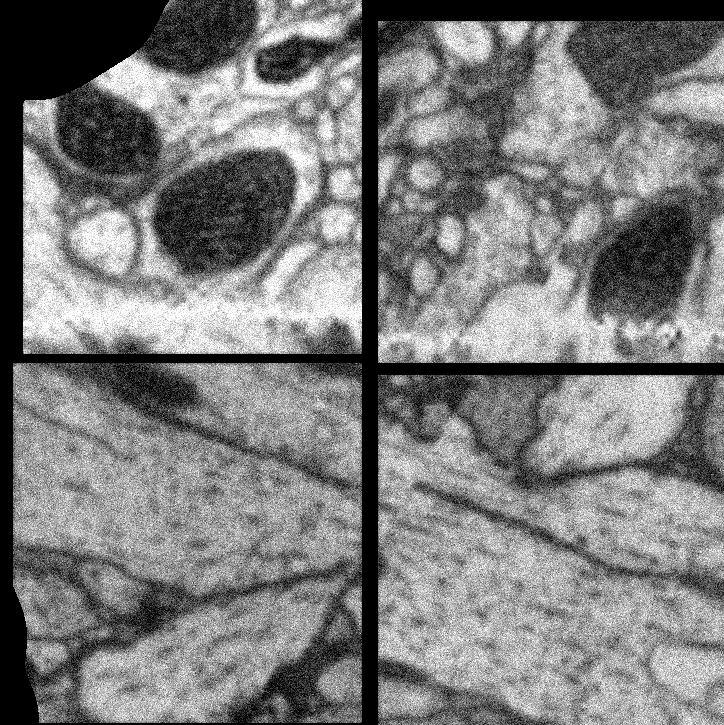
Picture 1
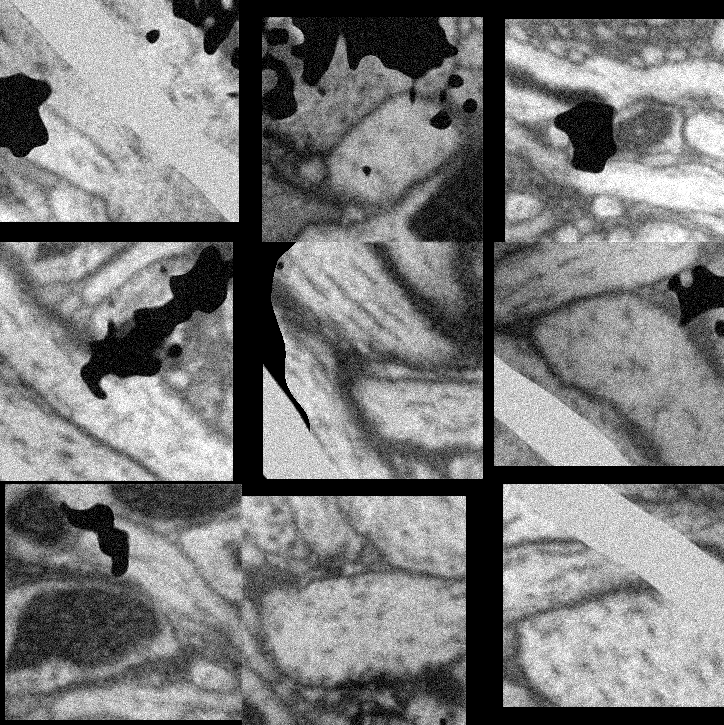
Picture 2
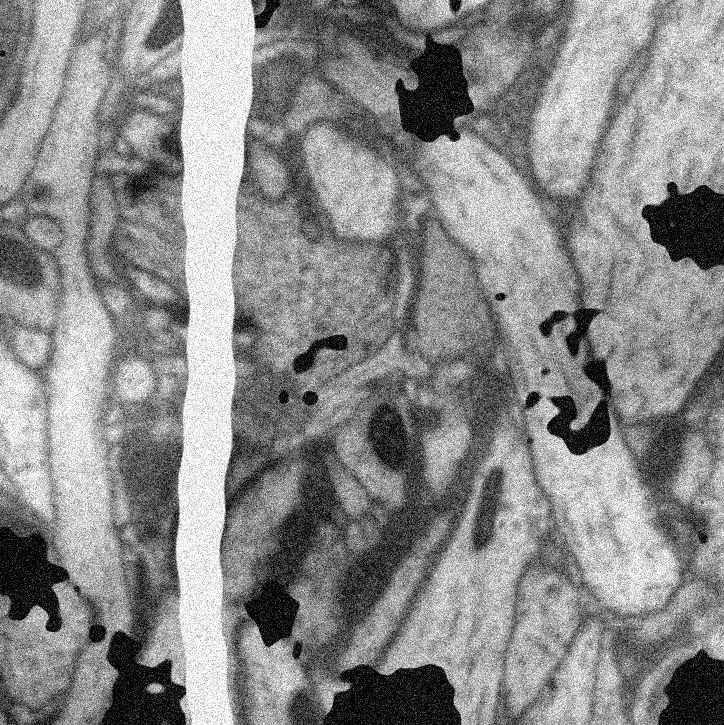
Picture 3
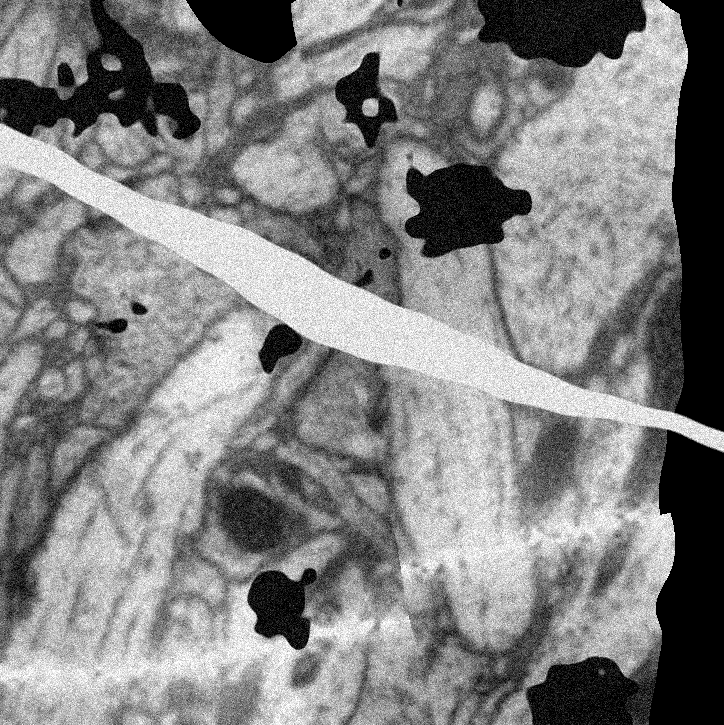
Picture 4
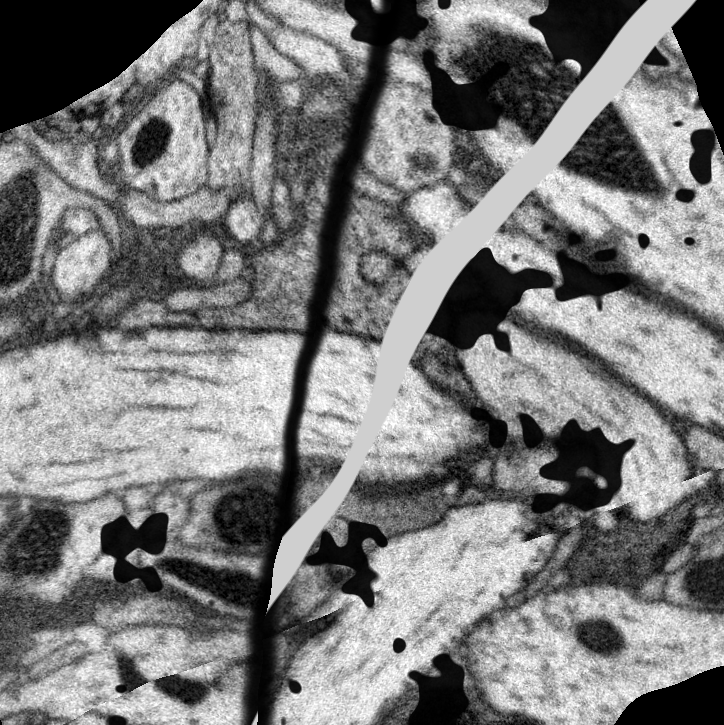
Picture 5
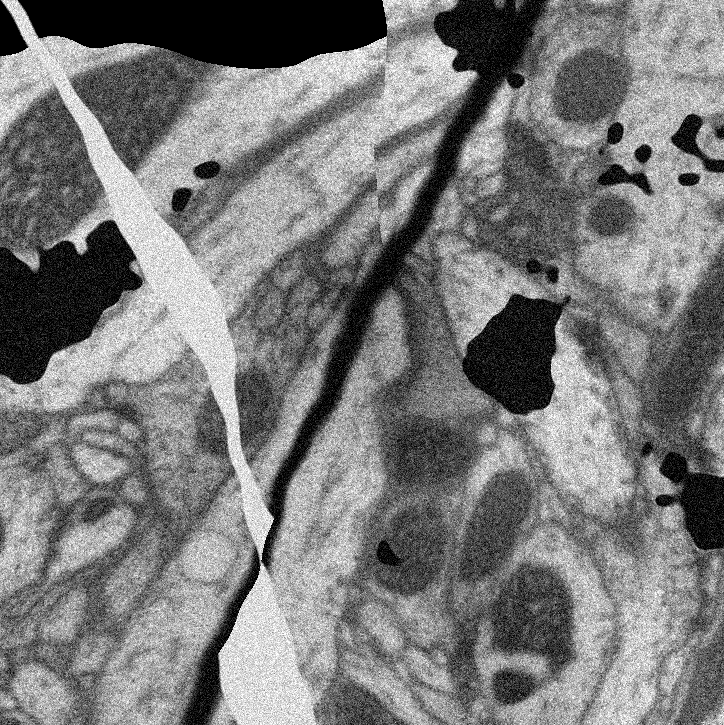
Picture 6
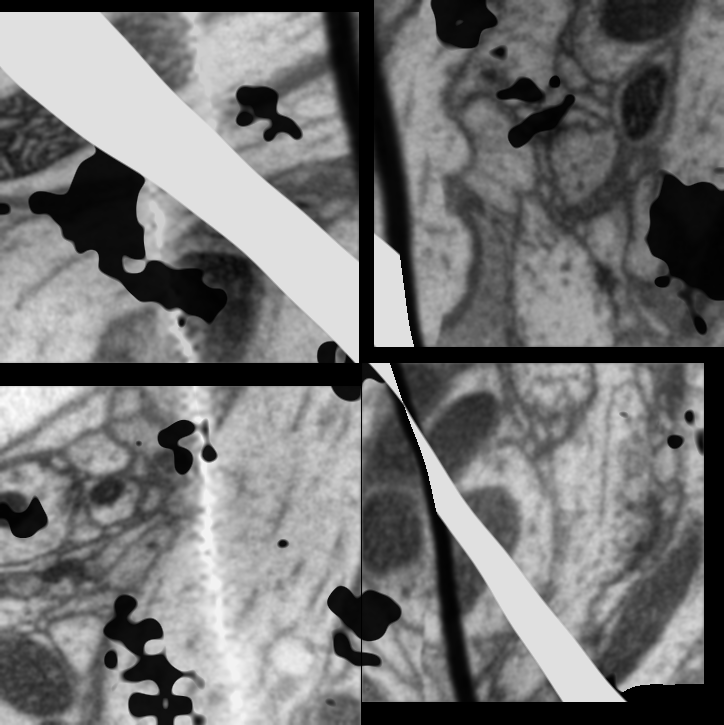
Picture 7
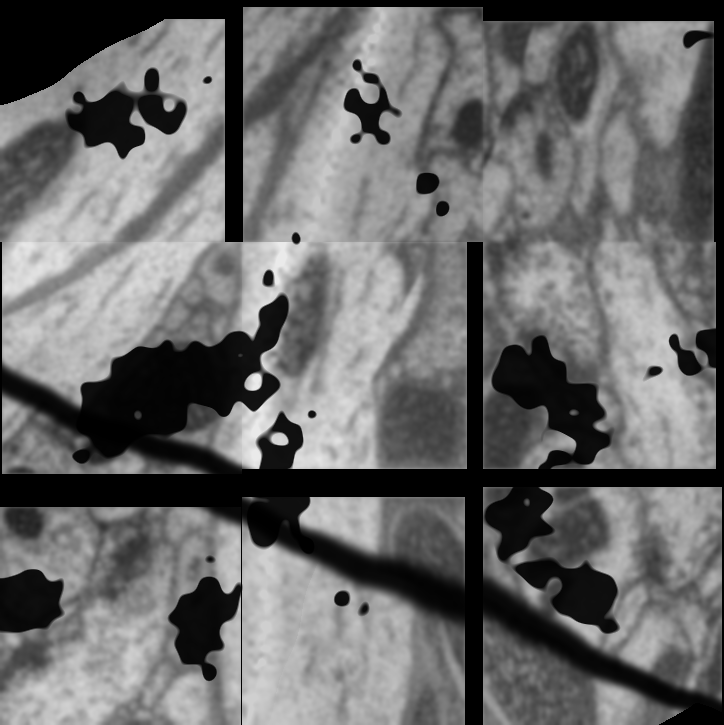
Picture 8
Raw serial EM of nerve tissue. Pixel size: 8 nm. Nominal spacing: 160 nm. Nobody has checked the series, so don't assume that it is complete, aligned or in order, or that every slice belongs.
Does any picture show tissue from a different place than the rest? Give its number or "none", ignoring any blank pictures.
none

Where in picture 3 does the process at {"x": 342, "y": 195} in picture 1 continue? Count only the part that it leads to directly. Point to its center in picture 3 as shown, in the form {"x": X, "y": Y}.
{"x": 134, "y": 381}

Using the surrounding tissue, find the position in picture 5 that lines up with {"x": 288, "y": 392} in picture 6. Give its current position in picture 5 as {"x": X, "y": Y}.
{"x": 331, "y": 331}

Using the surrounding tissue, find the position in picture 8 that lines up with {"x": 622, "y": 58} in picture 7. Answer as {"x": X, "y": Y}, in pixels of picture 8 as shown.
{"x": 541, "y": 42}

